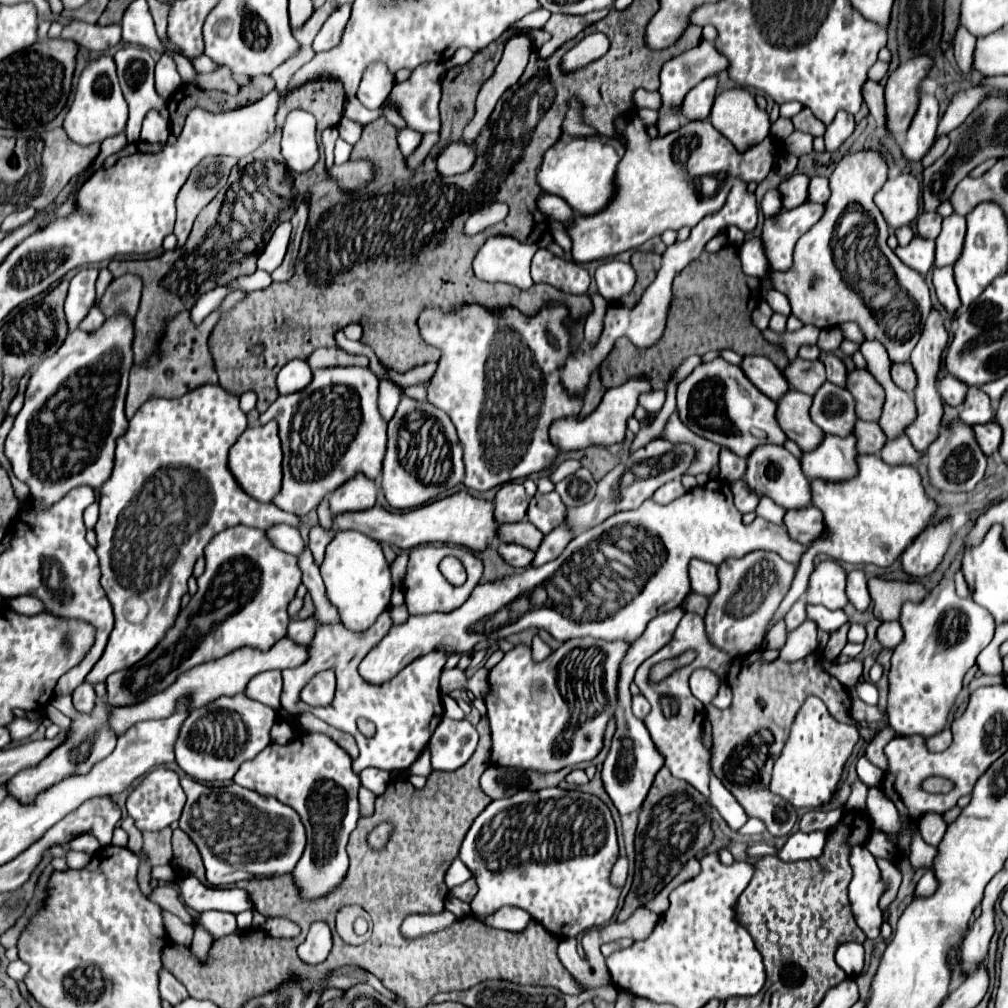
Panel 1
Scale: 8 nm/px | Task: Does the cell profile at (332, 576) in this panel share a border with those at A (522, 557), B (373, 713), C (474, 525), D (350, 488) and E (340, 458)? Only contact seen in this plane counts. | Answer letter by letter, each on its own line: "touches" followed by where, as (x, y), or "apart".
A: apart
B: touches (366, 628)
C: touches (361, 533)
D: apart
E: apart

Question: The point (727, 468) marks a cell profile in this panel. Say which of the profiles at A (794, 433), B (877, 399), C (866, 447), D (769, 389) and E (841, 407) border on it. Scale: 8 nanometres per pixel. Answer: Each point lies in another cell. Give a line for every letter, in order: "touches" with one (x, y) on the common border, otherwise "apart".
A: apart
B: apart
C: apart
D: apart
E: apart

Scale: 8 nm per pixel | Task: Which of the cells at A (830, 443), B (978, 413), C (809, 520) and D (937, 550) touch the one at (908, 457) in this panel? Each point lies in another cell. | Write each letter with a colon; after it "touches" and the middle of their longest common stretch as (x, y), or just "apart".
A: apart
B: apart
C: apart
D: apart

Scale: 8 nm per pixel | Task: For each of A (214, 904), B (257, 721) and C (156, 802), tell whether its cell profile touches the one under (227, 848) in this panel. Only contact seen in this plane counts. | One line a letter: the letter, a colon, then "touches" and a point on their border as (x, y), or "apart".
A: touches (221, 886)
B: touches (192, 778)
C: touches (185, 799)

